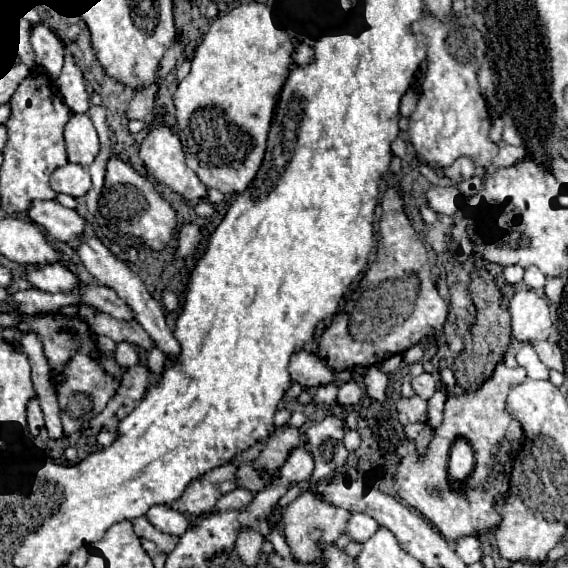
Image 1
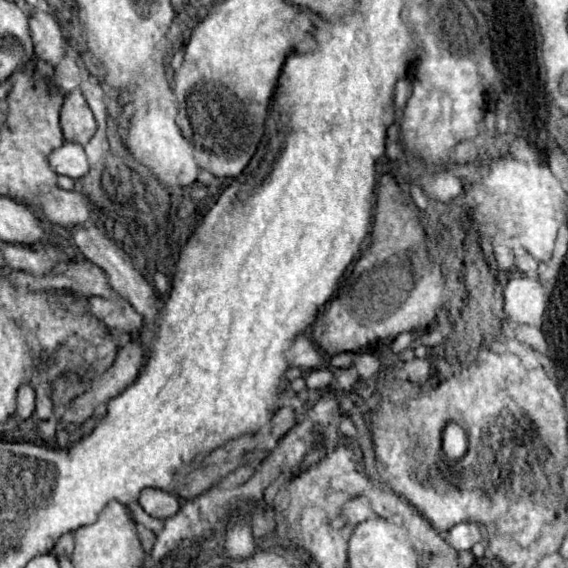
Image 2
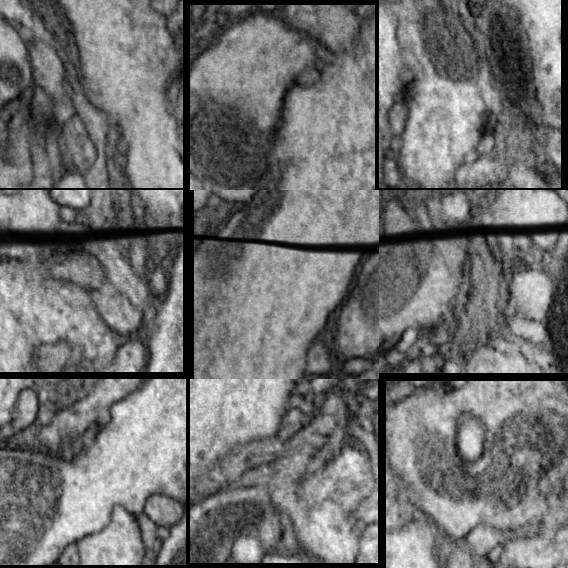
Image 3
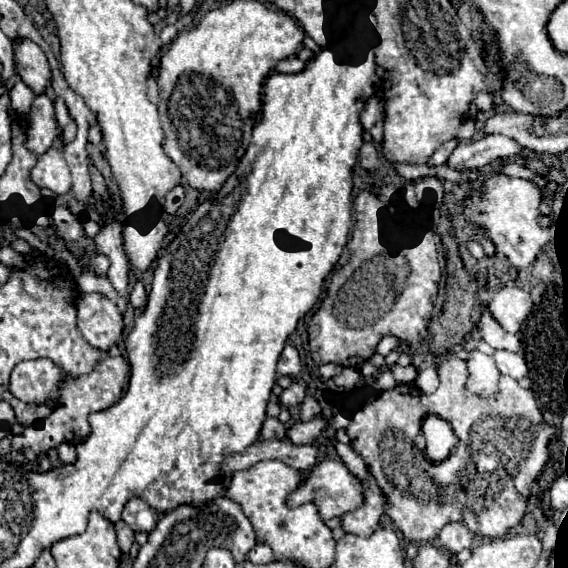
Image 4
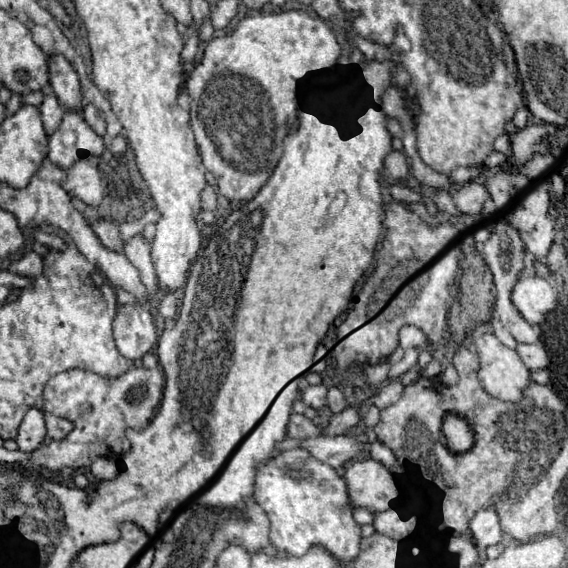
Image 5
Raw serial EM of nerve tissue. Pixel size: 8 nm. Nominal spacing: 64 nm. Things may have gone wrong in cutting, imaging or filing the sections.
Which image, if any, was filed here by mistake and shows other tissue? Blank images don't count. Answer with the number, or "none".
none

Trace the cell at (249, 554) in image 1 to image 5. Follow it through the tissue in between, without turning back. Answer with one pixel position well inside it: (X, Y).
(235, 563)

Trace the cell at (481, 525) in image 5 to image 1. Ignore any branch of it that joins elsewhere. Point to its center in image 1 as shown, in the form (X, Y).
(471, 550)

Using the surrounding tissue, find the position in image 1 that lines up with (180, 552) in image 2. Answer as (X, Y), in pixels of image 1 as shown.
(190, 567)

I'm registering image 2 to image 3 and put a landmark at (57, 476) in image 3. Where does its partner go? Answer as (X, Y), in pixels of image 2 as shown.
(53, 469)

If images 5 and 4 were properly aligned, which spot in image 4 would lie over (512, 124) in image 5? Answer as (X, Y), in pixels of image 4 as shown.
(477, 112)

